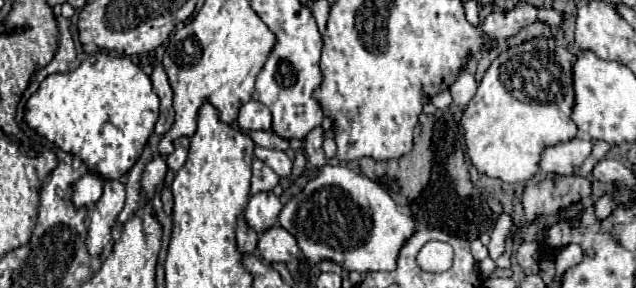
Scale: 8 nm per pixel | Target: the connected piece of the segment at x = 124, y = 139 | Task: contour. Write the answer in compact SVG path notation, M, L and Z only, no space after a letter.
M107 53L89 55L77 69L69 73L49 75L29 97L25 123L39 135L55 143L61 151L77 155L89 171L105 179L121 179L139 159L159 117L159 97L153 93L151 79L129 59Z

